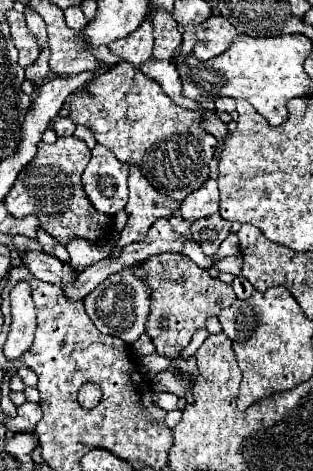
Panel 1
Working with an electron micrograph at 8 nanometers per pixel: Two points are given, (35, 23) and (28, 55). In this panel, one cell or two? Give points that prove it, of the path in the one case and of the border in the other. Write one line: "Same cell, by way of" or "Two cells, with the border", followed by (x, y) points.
Two cells, with the border (24, 14), (26, 24), (28, 24), (28, 30), (30, 30), (30, 32), (35, 36), (36, 42), (38, 43), (38, 46), (40, 47), (41, 51)

